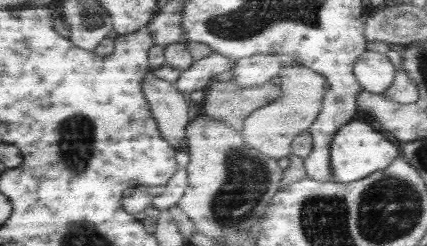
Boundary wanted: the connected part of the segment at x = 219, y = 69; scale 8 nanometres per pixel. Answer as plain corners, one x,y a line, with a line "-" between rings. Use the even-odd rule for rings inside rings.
214,52
203,60
195,61
194,66
188,68
176,82
179,90
182,90
188,98
197,90
207,91
213,78
232,70
235,60
231,60
222,54

